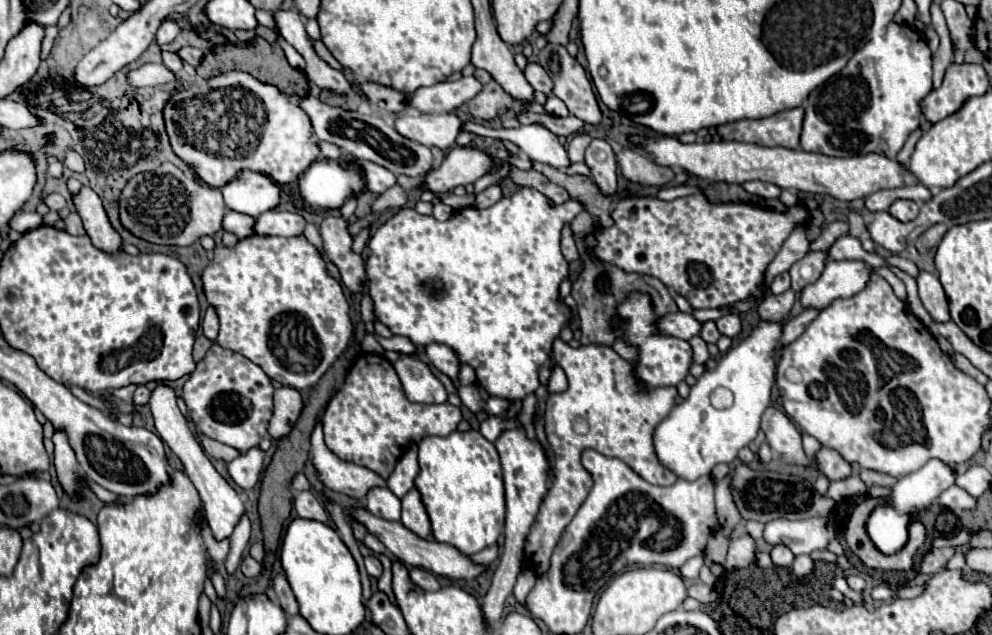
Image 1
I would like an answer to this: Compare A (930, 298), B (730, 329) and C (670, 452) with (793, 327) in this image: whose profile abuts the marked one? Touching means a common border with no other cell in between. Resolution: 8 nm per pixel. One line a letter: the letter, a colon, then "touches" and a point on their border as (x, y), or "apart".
A: apart
B: apart
C: touches (781, 336)

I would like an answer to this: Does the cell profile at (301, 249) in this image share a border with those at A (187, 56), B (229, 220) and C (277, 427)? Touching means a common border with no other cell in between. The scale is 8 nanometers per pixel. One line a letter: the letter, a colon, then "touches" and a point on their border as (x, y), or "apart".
A: apart
B: touches (247, 237)
C: touches (292, 387)

